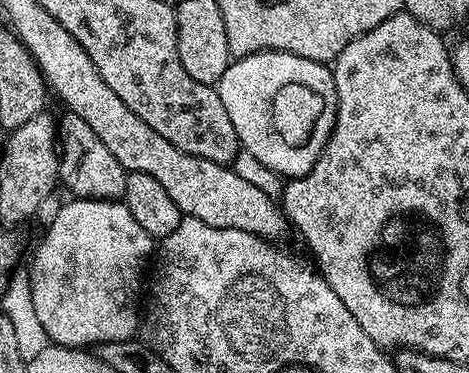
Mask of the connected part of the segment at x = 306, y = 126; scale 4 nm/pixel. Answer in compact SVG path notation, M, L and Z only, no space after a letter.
M261 50L257 54L247 55L246 58L238 58L230 61L227 72L223 72L223 76L217 82L215 89L219 96L219 100L223 100L223 108L227 108L227 117L229 117L231 125L235 128L235 136L237 137L240 149L244 151L244 153L255 156L255 160L259 160L259 164L271 168L271 172L275 172L285 180L290 178L301 178L307 172L311 172L315 160L319 160L319 156L323 152L323 148L331 136L333 125L337 119L335 80L333 79L332 69L330 69L326 63L307 60L303 56L295 56L294 54L283 52L282 50Z

